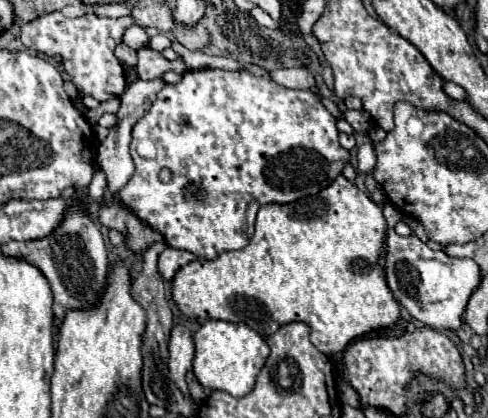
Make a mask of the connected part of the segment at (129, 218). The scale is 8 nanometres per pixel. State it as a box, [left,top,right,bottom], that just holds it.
[98,203,162,253]

